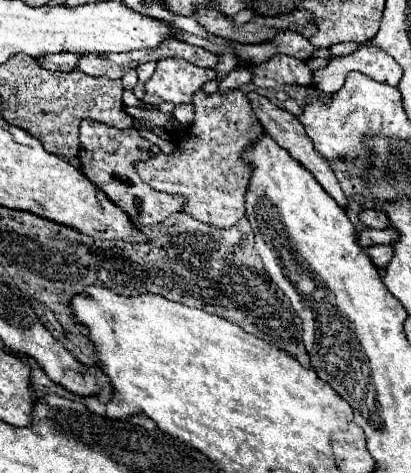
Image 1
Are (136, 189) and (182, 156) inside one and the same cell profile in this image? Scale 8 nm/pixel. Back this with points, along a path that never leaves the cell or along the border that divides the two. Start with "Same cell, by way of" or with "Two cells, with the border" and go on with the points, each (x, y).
Two cells, with the border (161, 152), (147, 160), (139, 161), (135, 165), (136, 172), (139, 179), (142, 179), (154, 190), (174, 196), (183, 196), (185, 204), (181, 211)

